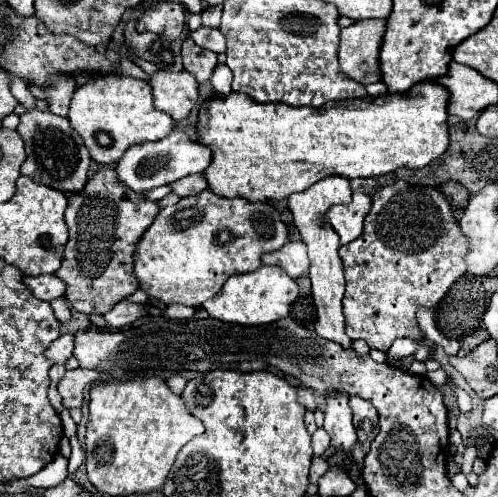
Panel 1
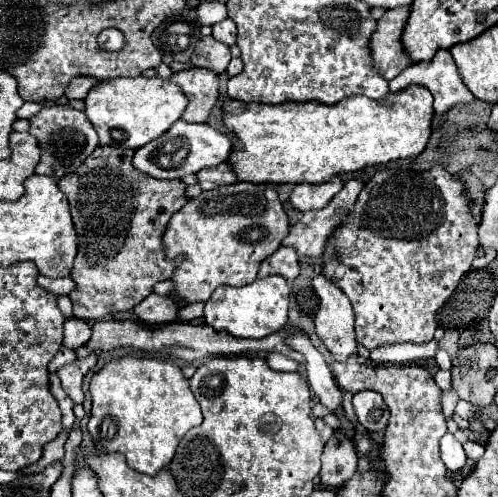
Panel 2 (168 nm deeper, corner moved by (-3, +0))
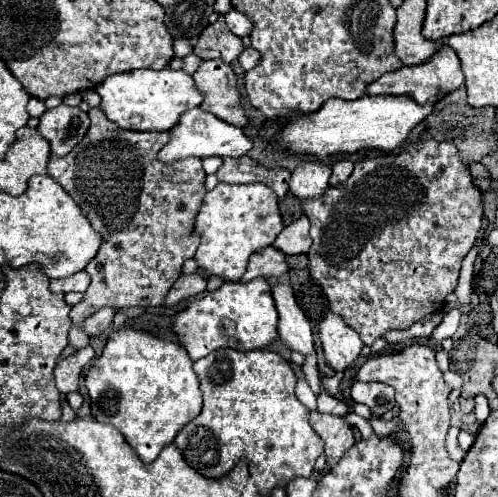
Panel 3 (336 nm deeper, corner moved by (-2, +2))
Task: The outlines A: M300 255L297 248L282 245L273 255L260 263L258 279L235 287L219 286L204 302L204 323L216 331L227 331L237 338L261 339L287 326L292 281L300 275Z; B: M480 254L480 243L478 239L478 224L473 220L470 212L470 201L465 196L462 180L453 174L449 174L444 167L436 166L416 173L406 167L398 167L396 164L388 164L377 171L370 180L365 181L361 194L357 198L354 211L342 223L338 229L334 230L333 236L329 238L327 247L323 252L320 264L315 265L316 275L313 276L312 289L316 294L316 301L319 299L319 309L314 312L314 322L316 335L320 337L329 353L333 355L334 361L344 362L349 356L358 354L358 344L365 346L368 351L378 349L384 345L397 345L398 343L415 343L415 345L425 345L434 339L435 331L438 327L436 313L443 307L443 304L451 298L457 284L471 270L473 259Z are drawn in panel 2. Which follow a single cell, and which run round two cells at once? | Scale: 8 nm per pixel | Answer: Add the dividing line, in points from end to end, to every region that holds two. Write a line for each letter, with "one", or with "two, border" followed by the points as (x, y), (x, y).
A: two, border (258, 278), (279, 274), (290, 283)
B: two, border (320, 263), (324, 273), (342, 291), (351, 305), (353, 329), (357, 344)

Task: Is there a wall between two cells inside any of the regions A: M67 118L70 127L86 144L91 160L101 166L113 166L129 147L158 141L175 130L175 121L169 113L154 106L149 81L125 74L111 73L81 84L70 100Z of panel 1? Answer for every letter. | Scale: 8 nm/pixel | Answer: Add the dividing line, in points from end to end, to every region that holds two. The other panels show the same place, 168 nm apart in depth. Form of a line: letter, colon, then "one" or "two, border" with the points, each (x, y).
A: one

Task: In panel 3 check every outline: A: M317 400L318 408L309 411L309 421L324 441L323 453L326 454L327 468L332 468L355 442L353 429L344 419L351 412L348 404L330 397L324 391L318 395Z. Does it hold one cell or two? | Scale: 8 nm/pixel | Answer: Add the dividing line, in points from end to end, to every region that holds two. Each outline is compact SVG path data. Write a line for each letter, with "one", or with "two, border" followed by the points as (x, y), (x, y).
A: two, border (317, 409), (320, 413), (329, 413), (343, 417)

